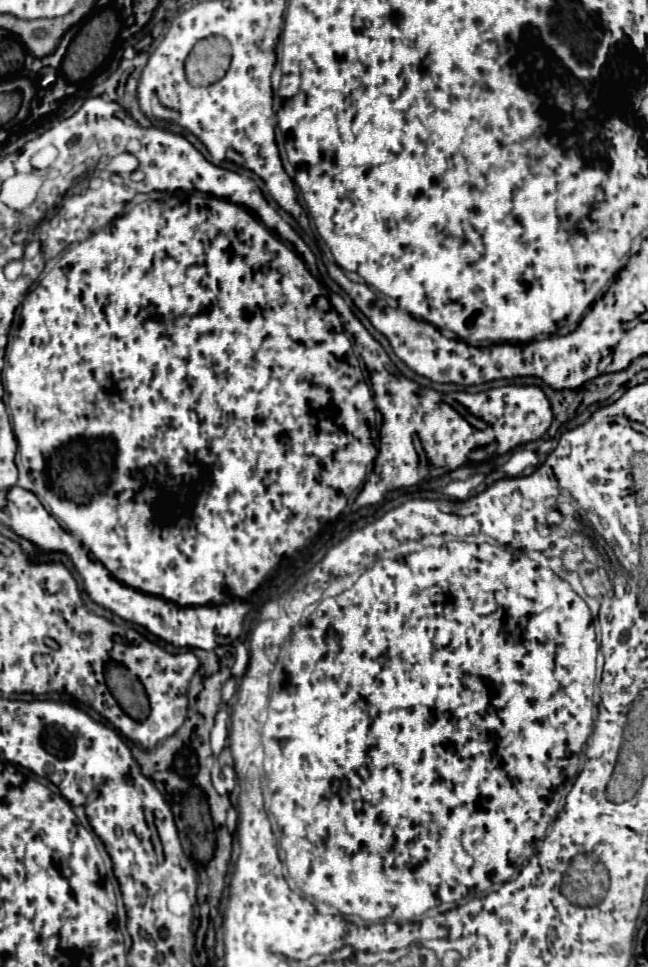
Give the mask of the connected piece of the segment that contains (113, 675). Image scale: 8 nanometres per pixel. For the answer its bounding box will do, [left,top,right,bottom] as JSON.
[103,661,149,721]

